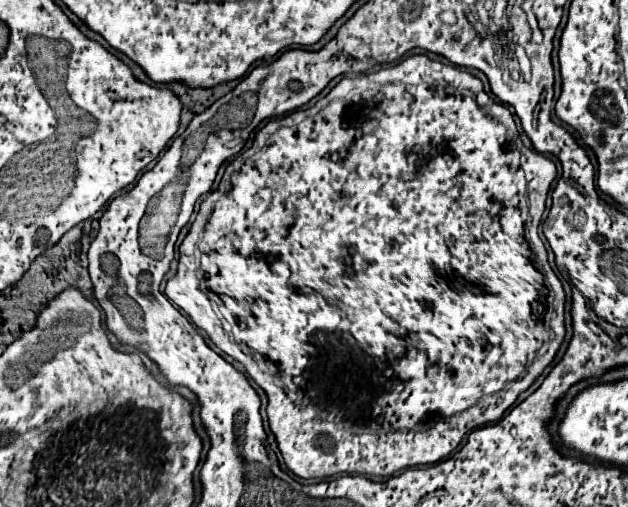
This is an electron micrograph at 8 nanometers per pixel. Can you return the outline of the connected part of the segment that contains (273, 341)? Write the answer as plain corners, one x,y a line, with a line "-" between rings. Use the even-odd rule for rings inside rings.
419,53
419,55
411,55
411,57
407,57
407,59
403,59
403,61
401,61
401,63
397,63
397,65
393,65
393,67
387,67
387,69
381,69
381,71
375,71
375,73
365,73
365,75
363,75
363,77
355,77
355,79
347,79
347,77
343,77
343,79
341,79
341,81
339,81
339,83
337,83
337,85
335,85
335,87
333,87
333,89
331,89
331,91
329,91
329,93
327,93
327,95
325,95
325,97
323,97
323,99
321,99
321,101
317,101
317,103
315,103
315,105
313,105
313,107
309,107
309,109
297,109
297,111
293,111
293,113
289,113
289,115
285,115
285,117
281,117
281,119
275,119
275,121
271,121
271,123
267,123
267,127
263,127
263,131
259,131
259,133
257,133
257,137
255,137
255,141
253,141
253,147
251,147
251,149
247,149
247,151
243,151
243,153
241,153
241,155
237,155
237,159
233,159
233,161
231,161
231,163
229,163
229,166
228,166
228,167
227,167
227,168
226,168
226,171
225,171
225,173
224,173
224,175
223,175
223,177
222,177
222,181
221,181
221,184
222,184
222,185
224,185
224,187
225,187
225,188
226,188
226,187
227,187
227,186
226,186
226,185
228,185
228,184
229,184
229,189
227,189
227,191
225,191
225,193
221,193
221,189
219,189
219,187
217,187
217,189
215,189
215,191
213,191
213,193
211,193
211,195
207,195
207,197
205,197
205,199
203,199
203,203
201,203
201,209
199,209
199,213
197,213
197,217
195,217
195,221
193,221
193,225
191,225
191,229
189,229
189,233
187,233
187,237
185,237
185,239
183,239
183,243
181,243
181,249
179,249
179,269
177,269
177,275
175,275
175,277
173,277
173,279
169,279
169,281
167,281
167,287
165,287
165,295
167,295
167,297
169,297
169,299
171,299
171,301
175,301
175,305
179,305
179,307
181,307
181,309
183,309
183,311
185,311
185,313
187,313
187,315
189,315
189,317
191,317
191,321
193,321
193,323
195,323
195,325
197,325
197,327
199,327
199,329
203,329
203,331
205,331
205,333
207,333
207,335
209,335
209,339
211,339
211,341
213,341
213,343
215,343
215,345
217,345
217,347
219,347
219,349
221,349
221,351
223,351
223,353
227,353
227,355
229,355
229,357
233,357
233,359
237,359
237,361
239,361
239,363
243,363
243,365
245,365
245,369
247,369
247,373
249,373
249,375
251,375
251,377
253,377
253,381
255,381
255,383
257,383
257,385
259,385
259,387
261,387
261,389
263,389
263,391
265,391
265,393
267,393
267,397
269,397
269,405
267,405
267,417
269,417
269,427
271,427
271,431
273,431
273,435
275,435
275,439
277,439
277,445
279,445
279,451
281,451
281,455
283,455
283,461
285,461
285,465
287,465
287,467
289,467
289,469
291,469
291,471
293,471
293,473
295,473
295,475
297,475
297,477
301,477
301,479
323,479
323,477
331,477
331,475
337,475
337,473
345,473
345,471
349,471
349,473
359,473
359,475
393,475
393,473
397,473
397,471
403,471
403,469
409,469
409,467
417,467
417,465
433,465
433,463
437,463
437,461
441,461
441,459
445,459
445,457
447,457
447,455
449,455
449,453
451,453
451,451
455,451
455,449
457,449
457,445
459,445
459,443
461,443
461,439
463,439
463,435
465,435
465,433
469,433
469,431
473,431
473,429
475,429
475,427
481,427
481,425
487,425
487,423
495,423
495,421
497,421
497,419
501,419
501,417
503,417
503,413
505,413
505,411
507,411
507,409
509,409
509,407
511,407
511,405
513,405
513,403
515,403
515,401
517,401
517,397
519,397
519,395
521,395
521,393
523,393
523,391
527,391
527,389
529,389
529,387
531,387
531,385
533,385
533,381
535,381
535,379
537,379
537,377
539,377
539,375
541,375
541,373
543,373
543,371
545,371
545,367
547,367
547,365
549,365
549,363
551,363
551,361
553,361
553,359
555,359
555,355
557,355
557,351
559,351
559,347
561,347
561,343
563,343
563,339
565,339
565,291
564,291
564,289
563,289
563,285
562,285
562,283
561,283
561,281
560,281
560,280
559,280
559,279
557,279
557,275
555,275
555,273
553,273
553,270
552,270
552,269
551,269
551,267
550,267
550,265
549,265
549,262
548,262
548,257
547,257
547,251
546,251
546,248
545,248
545,246
544,246
544,244
543,244
543,242
542,242
542,240
541,240
541,239
540,239
540,237
539,237
539,234
538,234
538,226
539,226
539,225
540,225
540,223
541,223
541,218
542,218
542,215
543,215
543,212
544,212
544,210
545,210
545,207
546,207
546,205
545,205
545,204
546,204
546,203
545,203
545,202
546,202
546,200
547,200
547,193
549,193
549,187
551,187
551,183
553,183
553,179
555,179
555,175
557,175
557,169
555,169
555,163
553,163
553,161
551,161
551,159
547,159
547,157
545,157
545,155
541,155
541,153
537,153
537,151
533,151
533,149
527,149
527,147
525,147
525,145
523,145
523,141
519,141
519,133
517,133
517,127
515,127
515,121
513,121
513,115
511,115
511,113
509,113
509,109
507,109
507,107
503,107
503,105
501,105
501,103
497,103
497,101
493,101
493,99
491,99
491,97
489,97
489,95
487,95
487,93
485,93
485,91
483,91
483,83
481,83
481,81
479,81
479,79
477,79
477,77
475,77
475,75
471,75
471,73
467,73
467,71
463,71
463,69
457,69
457,67
453,67
453,65
445,65
445,63
441,63
441,61
433,61
433,59
429,59
429,57
427,57
427,55
423,55
423,53
-
241,293
249,293
249,297
253,297
253,301
245,301
245,297
243,297
243,295
241,295
-
539,355
541,355
541,357
545,357
545,363
537,363
537,357
539,357

